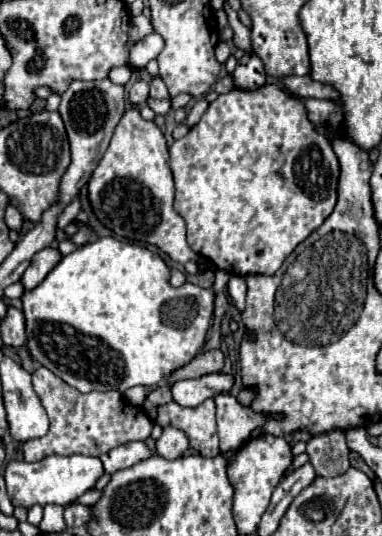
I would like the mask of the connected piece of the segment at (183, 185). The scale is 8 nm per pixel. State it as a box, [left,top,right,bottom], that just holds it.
[169,84,339,276]

